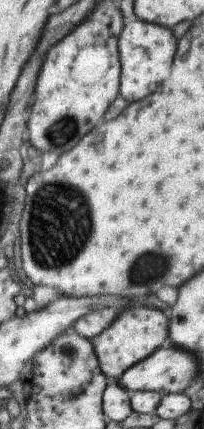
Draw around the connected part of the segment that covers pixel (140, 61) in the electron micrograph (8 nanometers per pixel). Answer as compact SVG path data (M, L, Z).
M138 18L126 21L119 36L119 59L121 62L120 94L126 102L142 100L152 94L168 76L176 54L176 38L168 27L147 23Z

